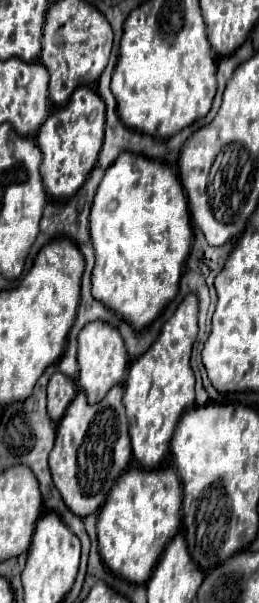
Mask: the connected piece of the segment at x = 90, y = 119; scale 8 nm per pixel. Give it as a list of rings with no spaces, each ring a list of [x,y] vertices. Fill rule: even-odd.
[[[79,86],[69,102],[55,110],[41,130],[37,132],[37,144],[43,154],[41,176],[47,192],[57,198],[71,198],[87,180],[93,170],[99,150],[103,146],[103,128],[105,128],[105,102],[89,86]]]

